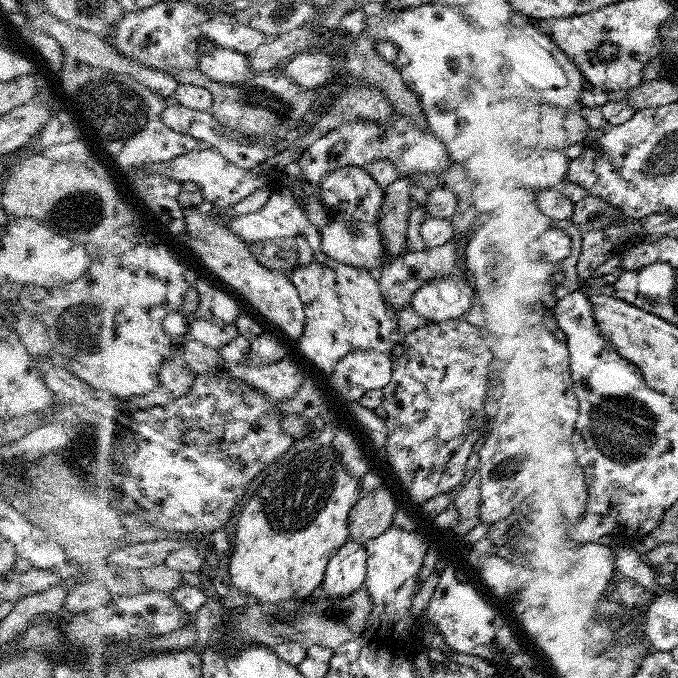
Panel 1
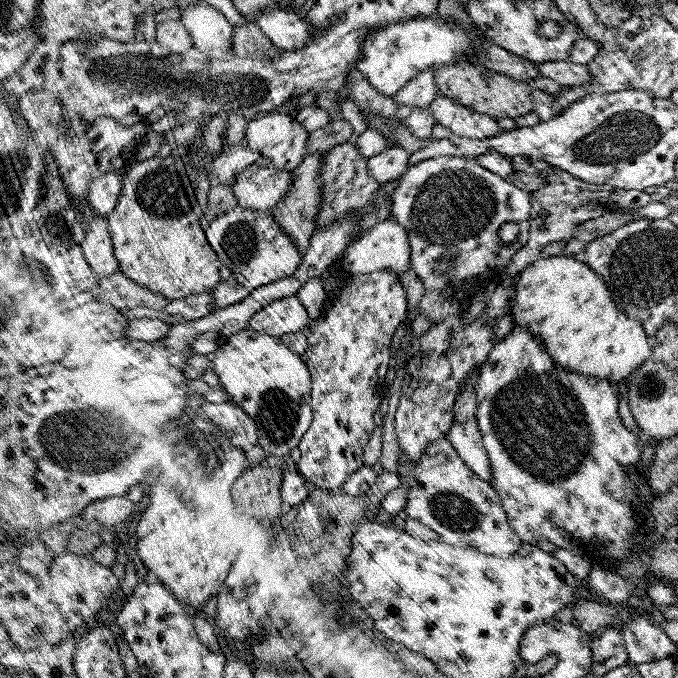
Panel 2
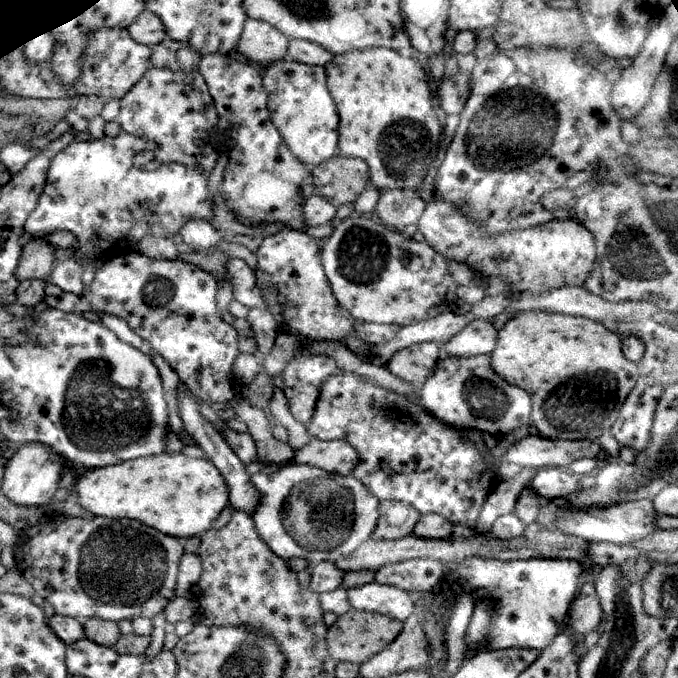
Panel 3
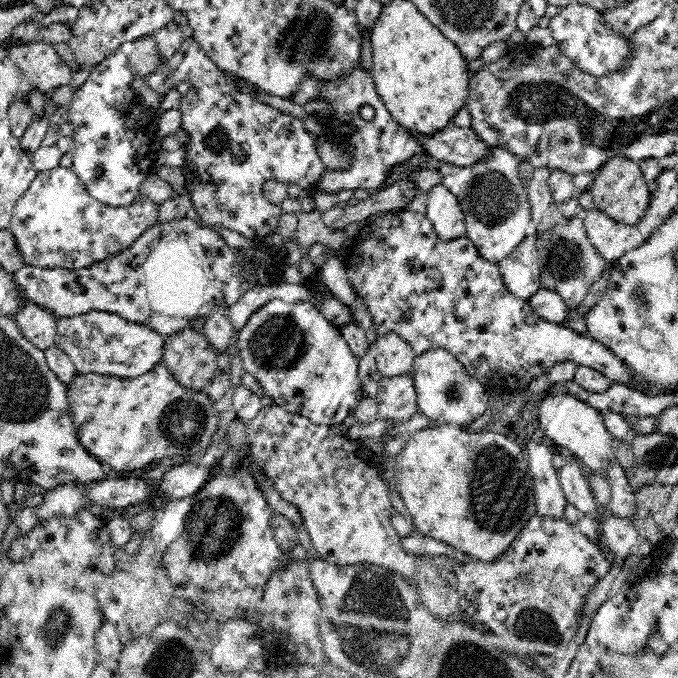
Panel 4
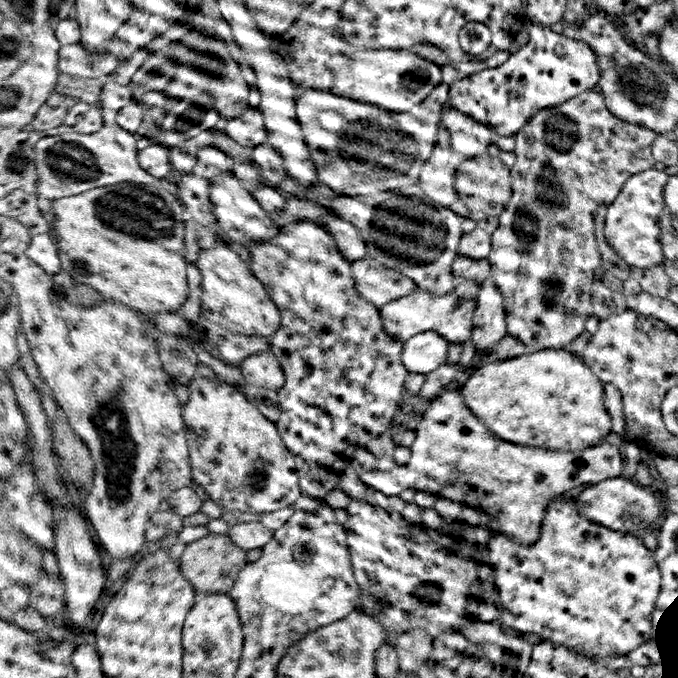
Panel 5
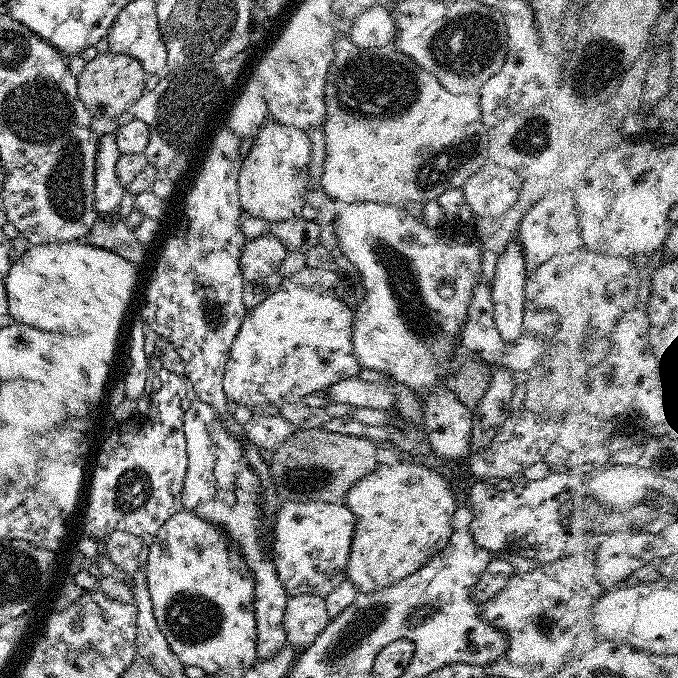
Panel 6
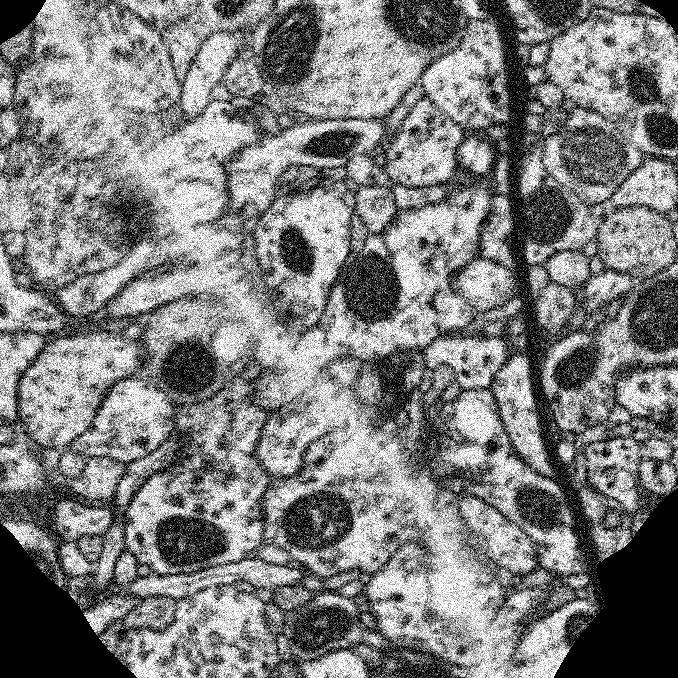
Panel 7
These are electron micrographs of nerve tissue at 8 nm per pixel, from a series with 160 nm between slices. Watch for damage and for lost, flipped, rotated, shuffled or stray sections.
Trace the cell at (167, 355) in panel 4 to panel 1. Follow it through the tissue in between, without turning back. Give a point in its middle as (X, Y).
(373, 514)

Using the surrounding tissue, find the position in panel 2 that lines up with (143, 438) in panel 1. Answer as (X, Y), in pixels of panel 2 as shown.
(47, 405)

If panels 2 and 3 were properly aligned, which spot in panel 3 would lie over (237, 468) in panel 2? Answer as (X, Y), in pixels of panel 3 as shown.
(368, 186)

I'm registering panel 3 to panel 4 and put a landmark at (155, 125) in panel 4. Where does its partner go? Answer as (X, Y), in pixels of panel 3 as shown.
(112, 233)

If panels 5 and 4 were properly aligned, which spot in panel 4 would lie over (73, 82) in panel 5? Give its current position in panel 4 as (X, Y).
(651, 619)

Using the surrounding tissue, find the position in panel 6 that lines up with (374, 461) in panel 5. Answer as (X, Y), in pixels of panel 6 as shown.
(157, 342)

